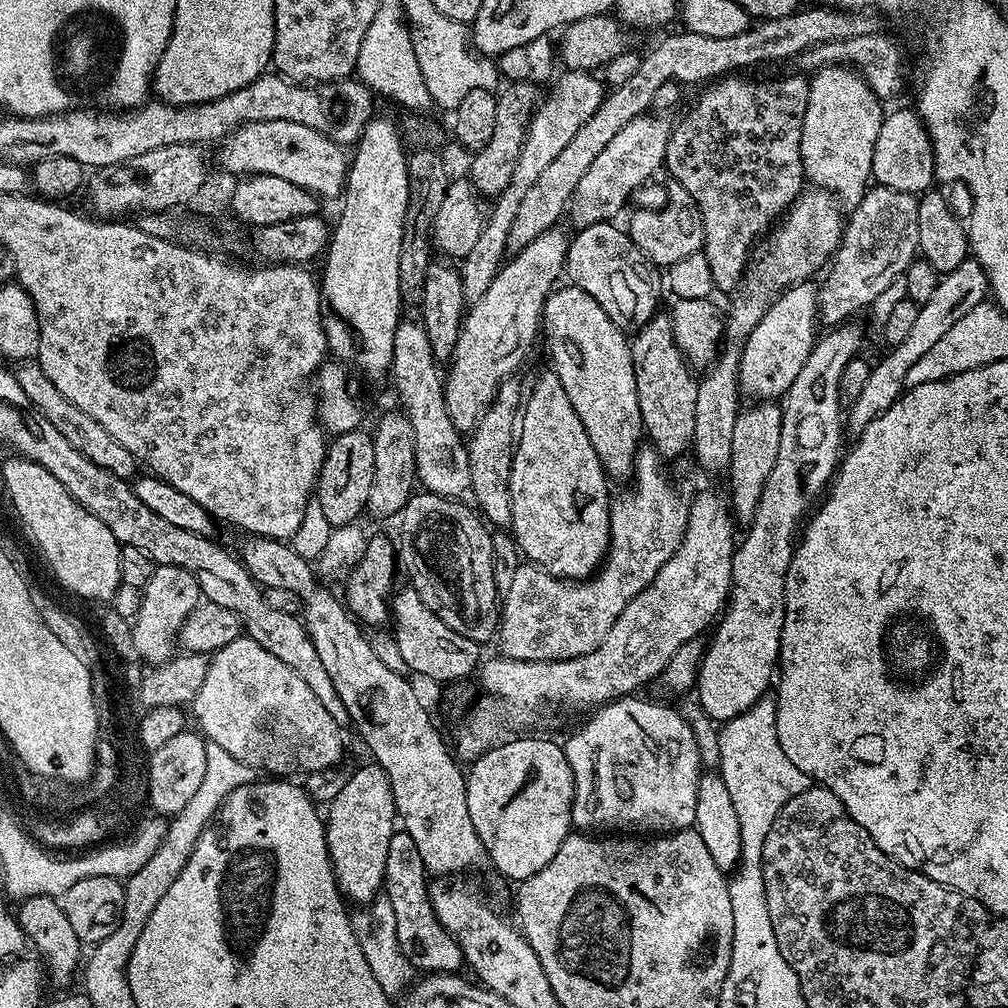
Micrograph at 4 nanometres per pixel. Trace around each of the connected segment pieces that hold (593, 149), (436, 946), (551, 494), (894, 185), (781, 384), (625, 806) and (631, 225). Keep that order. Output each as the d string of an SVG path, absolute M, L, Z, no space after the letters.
M807 6L801 7L799 10L790 13L788 16L783 16L782 18L778 18L777 20L762 20L756 23L753 23L750 27L747 28L742 34L734 34L734 38L706 38L706 34L694 34L693 32L689 32L687 30L679 30L680 32L676 32L673 36L668 36L664 41L661 42L660 45L657 46L656 49L653 50L652 53L645 55L641 62L641 66L626 82L623 82L622 85L618 85L613 87L611 91L607 93L604 97L604 101L598 106L598 110L594 110L594 114L590 114L590 118L586 118L586 122L582 126L582 130L578 130L578 134L574 134L574 138L570 138L570 143L562 150L561 154L558 154L556 158L552 162L550 162L549 166L546 166L546 169L542 170L542 173L539 174L537 181L534 182L532 186L530 186L529 190L526 190L525 197L522 198L521 205L518 206L518 211L514 216L513 225L510 226L510 233L507 238L507 253L509 255L516 255L522 249L525 249L526 246L530 244L534 240L534 238L538 238L538 236L545 232L546 229L550 229L555 227L559 222L560 216L567 211L569 204L571 203L571 198L573 193L576 192L576 187L578 186L578 182L582 180L582 174L586 174L586 170L590 170L590 162L594 162L594 158L598 158L598 154L602 154L602 150L606 150L607 144L610 142L610 138L614 138L614 134L618 134L618 130L622 130L622 126L626 126L626 122L630 122L634 118L638 116L645 115L653 107L652 99L654 98L654 94L657 93L657 89L661 89L666 82L670 82L671 80L676 80L681 86L687 86L687 84L700 84L703 85L705 82L715 81L717 78L723 78L729 74L735 73L737 70L744 70L740 68L752 68L755 64L768 64L771 60L784 60L790 56L792 58L799 57L800 53L804 52L810 46L814 46L815 44L825 44L826 42L834 42L835 40L845 40L846 38L858 38L864 34L870 34L871 32L880 32L882 26L880 26L881 17L877 15L875 11L872 10L841 10L839 8L830 8L827 6L821 6L821 8L807 8Z
M403 830L393 832L386 853L382 892L387 896L390 906L394 906L394 919L398 921L398 946L402 946L402 954L406 954L413 969L425 968L423 971L428 974L456 974L464 964L464 955L458 942L454 942L442 922L438 922L428 897L429 887L430 876L424 871L422 854L418 854L414 838L410 838L410 834Z
M547 371L537 378L532 393L529 396L527 393L518 417L518 435L510 470L510 531L525 561L545 568L559 580L586 580L603 565L608 555L610 480L594 446L590 446L590 437L586 435L586 426L582 426L582 418L578 418L566 390L562 390L562 382L555 371Z
M911 107L896 108L885 115L878 142L874 142L872 180L881 188L923 194L933 187L936 180L936 163L932 140L920 116Z
M815 283L794 284L785 292L779 293L770 310L762 314L762 322L758 322L758 326L754 326L754 330L750 332L750 338L744 340L744 350L740 359L741 393L745 397L756 396L752 398L760 402L779 401L784 393L790 390L790 386L794 386L794 378L798 378L806 358L810 358L810 350L818 339L816 328L818 329L818 288Z
M621 698L618 700L611 701L603 706L597 707L595 711L591 713L592 720L588 720L568 741L563 741L562 747L566 754L566 762L570 762L570 770L574 774L574 798L572 799L572 828L576 830L600 830L596 828L613 828L613 833L616 834L667 834L670 832L678 832L681 830L688 830L695 825L696 819L694 818L694 806L698 806L698 782L702 775L702 765L700 762L700 756L698 754L698 745L694 740L694 734L691 733L690 726L680 717L677 709L670 706L667 708L664 704L651 704L648 700L632 700L636 698Z
M669 179L667 183L668 201L664 208L640 208L626 223L628 237L636 243L638 250L642 250L646 259L657 266L678 262L704 247L704 229L694 198L690 198L690 194L686 194L676 180Z

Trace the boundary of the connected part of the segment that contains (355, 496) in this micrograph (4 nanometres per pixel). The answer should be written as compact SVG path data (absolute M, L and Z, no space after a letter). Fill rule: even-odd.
M364 430L354 432L341 432L331 437L330 443L327 445L324 461L322 462L322 470L316 479L316 487L314 489L314 498L318 502L318 506L322 506L322 515L326 517L326 522L330 522L333 529L340 528L346 524L359 521L360 514L365 511L367 506L367 498L370 493L370 486L373 485L374 479L374 442L371 435Z

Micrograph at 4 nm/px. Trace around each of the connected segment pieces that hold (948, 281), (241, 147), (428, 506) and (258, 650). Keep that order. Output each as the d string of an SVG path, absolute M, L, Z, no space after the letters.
M974 258L966 259L958 269L945 273L934 290L929 301L922 304L914 321L913 328L905 341L893 345L888 354L877 364L871 367L868 380L859 396L849 403L846 410L845 425L852 434L859 434L877 416L881 416L890 408L906 388L906 374L918 359L922 358L942 338L946 331L954 326L963 314L969 313L974 306L983 303L989 293L988 279L981 264Z
M298 122L241 124L223 137L220 146L220 164L228 172L274 174L274 178L286 178L286 182L294 182L318 198L339 197L346 187L350 160L345 149L310 126L298 126Z
M427 490L412 494L402 512L400 521L400 544L398 540L398 560L408 571L407 583L416 589L416 593L462 638L470 638L475 644L487 645L488 639L497 635L500 626L498 593L494 584L494 566L492 565L491 536L489 525L478 515L475 507L463 504L460 500L451 500Z
M246 634L211 653L202 686L192 697L190 709L200 723L199 731L211 743L222 746L222 750L238 758L238 762L254 770L265 768L268 771L265 773L276 778L291 777L291 772L313 774L324 768L335 768L345 759L341 725L326 714L326 706L318 702L314 690L310 690L310 686L282 662L282 658L274 658L270 650L262 650L262 646Z

